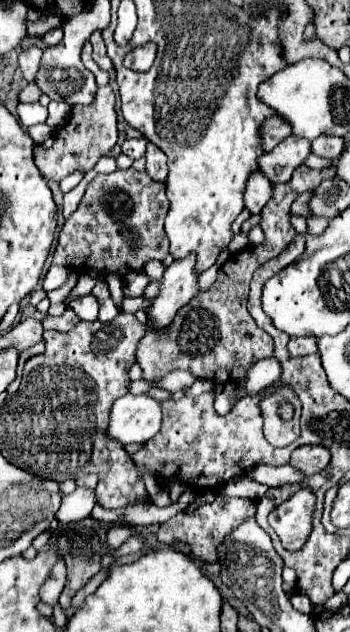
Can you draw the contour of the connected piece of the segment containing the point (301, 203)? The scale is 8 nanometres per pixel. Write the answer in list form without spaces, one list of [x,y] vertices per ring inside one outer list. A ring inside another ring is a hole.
[[[305,192],[305,194],[301,194],[301,198],[297,198],[295,202],[293,202],[293,206],[291,206],[291,212],[293,214],[299,214],[299,216],[309,216],[309,208],[307,208],[307,202],[309,202],[309,198],[311,198],[311,194],[313,192]]]

